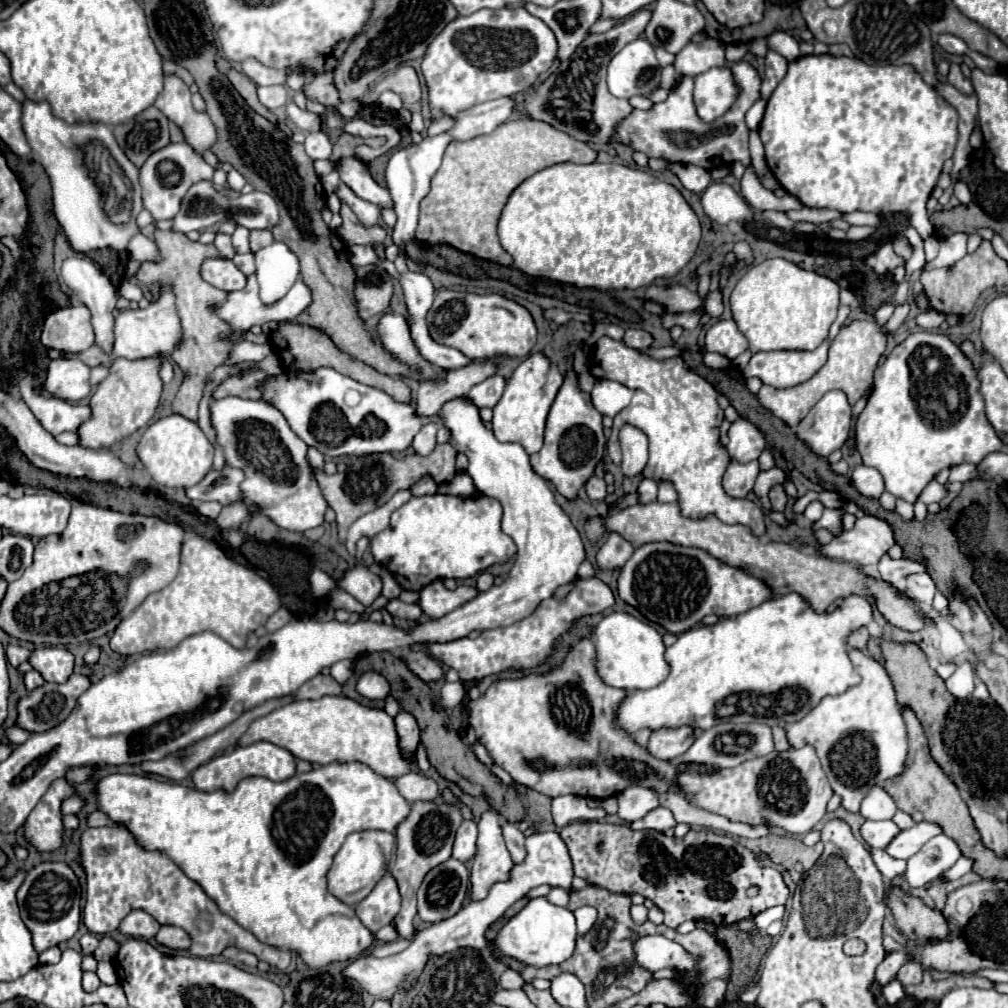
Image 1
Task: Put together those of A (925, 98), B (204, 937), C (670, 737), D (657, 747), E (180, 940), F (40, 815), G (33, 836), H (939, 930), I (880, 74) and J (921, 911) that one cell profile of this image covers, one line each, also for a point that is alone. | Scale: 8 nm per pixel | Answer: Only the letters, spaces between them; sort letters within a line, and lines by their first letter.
A I
B
C D
E
F G
H J

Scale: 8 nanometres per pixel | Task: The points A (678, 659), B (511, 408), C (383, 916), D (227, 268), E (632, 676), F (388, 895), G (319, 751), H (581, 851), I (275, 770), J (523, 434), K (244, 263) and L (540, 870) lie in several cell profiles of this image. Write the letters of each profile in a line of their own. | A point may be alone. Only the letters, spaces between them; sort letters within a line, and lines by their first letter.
A
B J
C F
D
E
G
H
I
K
L

